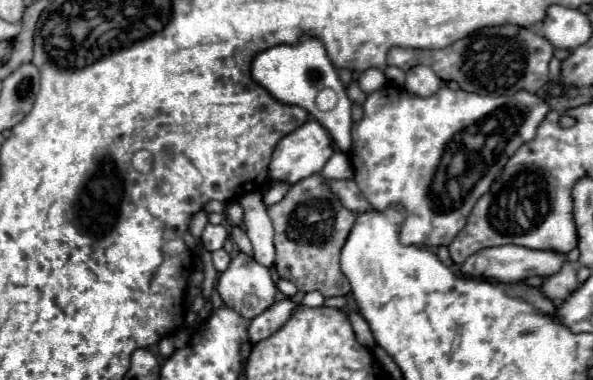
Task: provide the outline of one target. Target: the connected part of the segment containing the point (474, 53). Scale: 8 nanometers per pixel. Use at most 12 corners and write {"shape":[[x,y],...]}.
{"shape":[[482,28],[442,50],[392,48],[466,92],[538,92],[554,46],[528,28]]}

